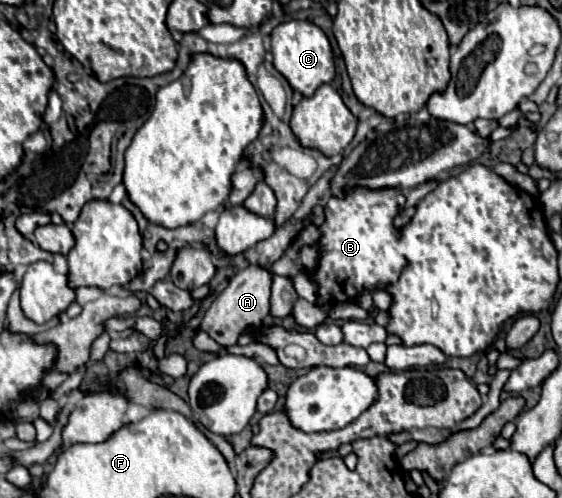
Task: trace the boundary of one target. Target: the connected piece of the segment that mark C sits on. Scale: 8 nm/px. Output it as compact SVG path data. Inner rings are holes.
M290 20L278 24L272 34L272 56L274 68L290 82L290 86L304 96L314 94L314 90L334 78L334 56L328 36L308 20Z

